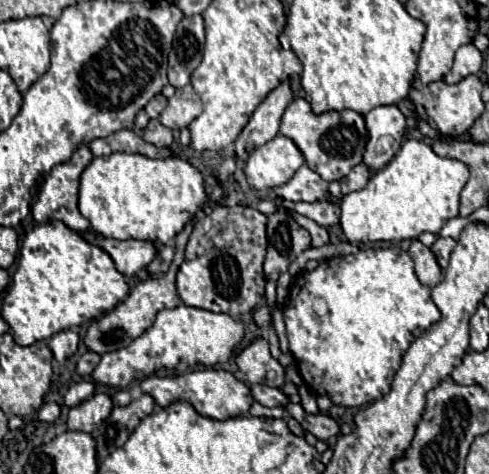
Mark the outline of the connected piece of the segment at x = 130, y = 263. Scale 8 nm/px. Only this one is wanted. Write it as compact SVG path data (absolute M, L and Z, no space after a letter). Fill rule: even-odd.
M96 237L96 245L100 245L108 255L112 255L116 267L124 275L134 275L136 271L144 269L158 253L156 245L152 241L136 241L136 239L104 239Z

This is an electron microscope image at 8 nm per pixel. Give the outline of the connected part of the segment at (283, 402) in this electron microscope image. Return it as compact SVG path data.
M252 385L252 395L258 403L266 405L266 407L286 407L290 401L288 397L276 389L276 387L268 387L268 385Z

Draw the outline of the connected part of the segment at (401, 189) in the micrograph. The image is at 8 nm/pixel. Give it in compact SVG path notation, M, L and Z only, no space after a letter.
M406 139L394 159L376 171L364 189L344 195L340 227L350 243L402 241L420 233L438 233L448 219L458 217L460 191L468 175L464 163L438 157L418 139Z

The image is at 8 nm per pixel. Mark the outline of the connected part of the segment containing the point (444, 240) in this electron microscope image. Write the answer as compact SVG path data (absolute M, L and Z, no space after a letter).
M438 237L436 243L432 245L432 251L434 251L434 255L436 255L436 259L438 259L438 263L440 263L442 269L448 267L450 253L454 251L454 247L456 247L456 241L450 239L450 237Z

